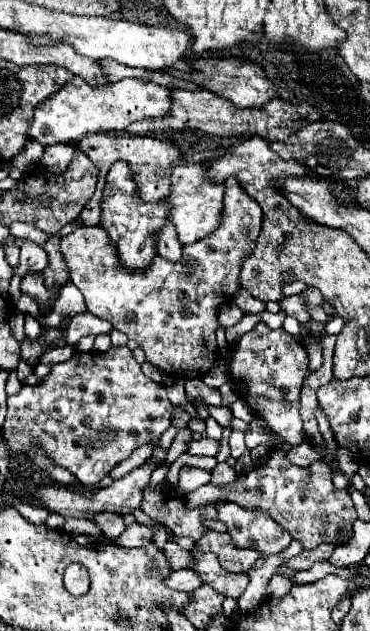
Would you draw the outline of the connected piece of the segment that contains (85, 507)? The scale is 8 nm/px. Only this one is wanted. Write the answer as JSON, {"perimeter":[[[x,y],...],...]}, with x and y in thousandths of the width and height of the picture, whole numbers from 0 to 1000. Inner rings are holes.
{"perimeter":[[[392,734],[370,743],[359,743],[354,750],[343,750],[338,756],[305,762],[305,769],[268,775],[268,778],[219,778],[219,775],[181,775],[181,772],[122,772],[105,781],[89,784],[89,794],[100,800],[122,800],[127,807],[170,816],[170,819],[224,819],[224,823],[251,823],[251,816],[273,813],[273,810],[300,810],[300,813],[354,813],[359,807],[376,807],[381,791],[386,791],[386,775],[403,769],[403,756],[408,746],[419,743],[419,737]]]}

